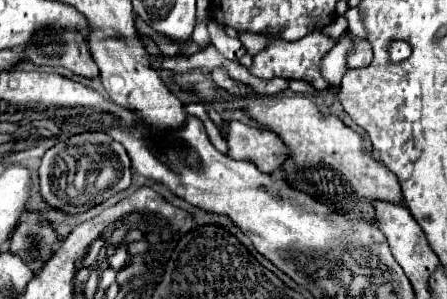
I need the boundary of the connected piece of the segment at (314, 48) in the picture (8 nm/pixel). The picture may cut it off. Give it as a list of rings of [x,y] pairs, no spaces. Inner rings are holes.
[[[319,30],[309,32],[305,38],[301,38],[297,42],[285,42],[281,38],[273,38],[273,36],[269,36],[269,38],[271,38],[269,46],[263,52],[259,52],[257,56],[253,56],[253,64],[249,68],[251,74],[265,78],[265,80],[269,80],[273,76],[281,76],[287,80],[305,80],[305,82],[313,84],[317,90],[325,90],[329,86],[319,74],[319,60],[323,54],[327,54],[333,48],[335,40],[327,38]]]

